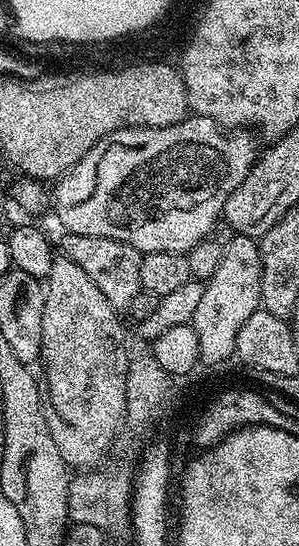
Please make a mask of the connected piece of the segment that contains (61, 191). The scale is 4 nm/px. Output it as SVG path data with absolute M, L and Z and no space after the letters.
M193 114L187 115L186 119L176 122L172 126L164 126L163 128L121 128L116 130L112 134L100 138L100 142L96 142L96 146L92 146L92 150L88 150L88 154L84 154L84 158L80 158L80 162L71 166L70 171L53 185L52 212L58 215L59 222L66 227L65 231L69 234L92 234L96 238L112 238L120 242L128 242L143 254L147 252L188 254L201 240L206 239L215 231L214 223L219 223L222 216L222 207L228 196L244 182L245 176L254 165L256 159L256 151L254 152L255 137L253 135L250 137L246 132L249 131L227 130L212 118Z

